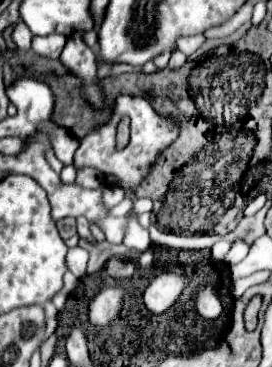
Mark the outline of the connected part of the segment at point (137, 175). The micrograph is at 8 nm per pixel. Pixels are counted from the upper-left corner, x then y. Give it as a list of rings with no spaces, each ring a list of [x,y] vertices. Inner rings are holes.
[[[120,95],[116,99],[116,105],[114,105],[110,121],[104,127],[100,127],[100,129],[88,133],[84,139],[80,139],[80,147],[78,147],[76,155],[74,155],[74,165],[78,169],[94,167],[98,171],[112,173],[120,181],[122,189],[126,191],[126,197],[130,197],[132,195],[130,189],[136,187],[146,177],[148,167],[156,161],[160,151],[166,149],[166,145],[176,139],[176,135],[178,135],[178,123],[158,117],[154,113],[154,109],[148,105],[146,99],[132,97],[132,95]],[[120,115],[128,115],[130,117],[130,143],[122,151],[116,149],[116,127],[120,123]]]

